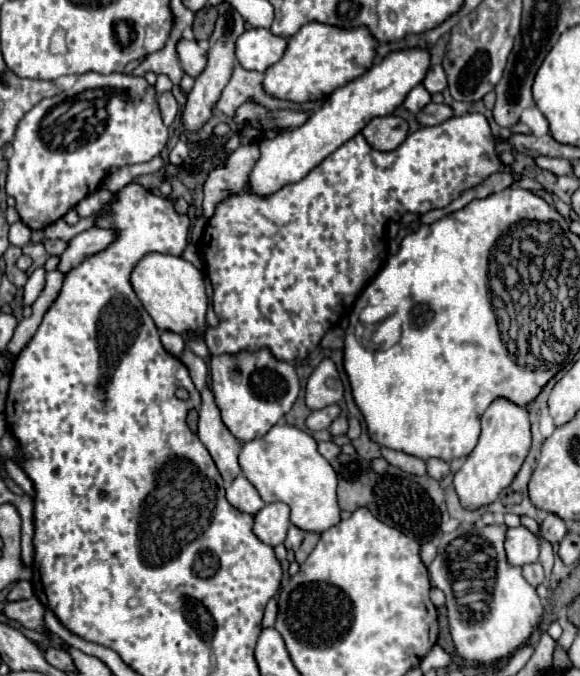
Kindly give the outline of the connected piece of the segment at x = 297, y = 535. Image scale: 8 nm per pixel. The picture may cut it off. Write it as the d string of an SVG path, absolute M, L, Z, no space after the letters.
M291 526L289 528L289 534L287 534L287 540L285 540L285 546L287 546L287 550L297 550L299 546L301 546L301 542L303 542L303 536L305 536L305 532L301 530L301 528L295 528L295 526Z

